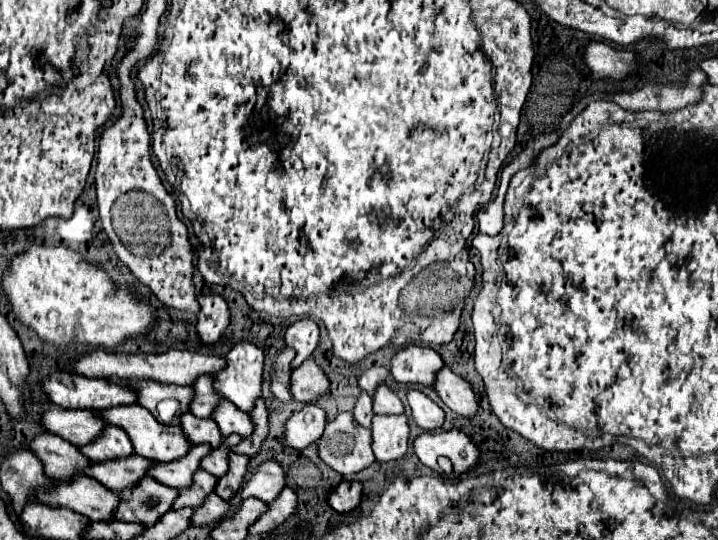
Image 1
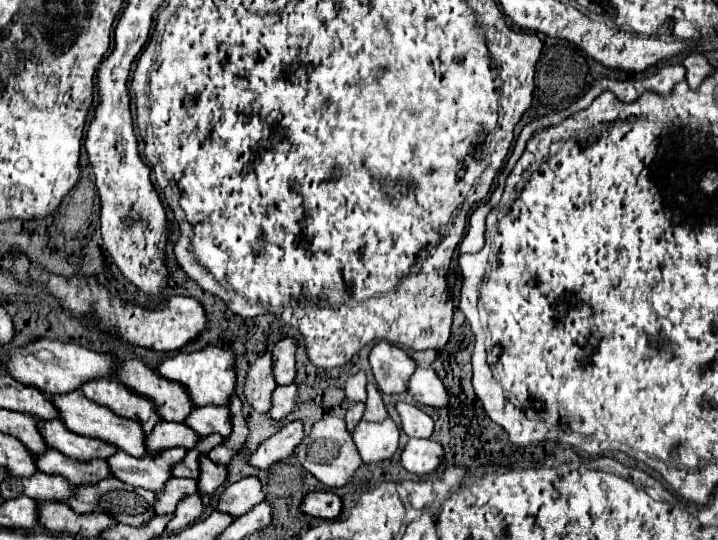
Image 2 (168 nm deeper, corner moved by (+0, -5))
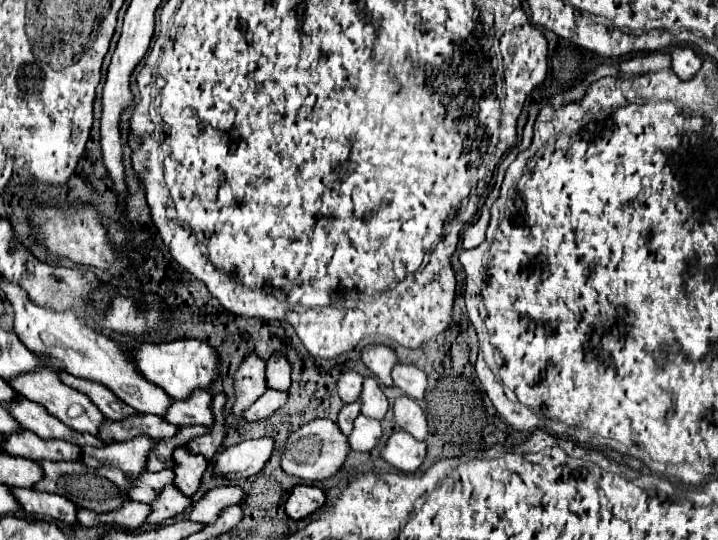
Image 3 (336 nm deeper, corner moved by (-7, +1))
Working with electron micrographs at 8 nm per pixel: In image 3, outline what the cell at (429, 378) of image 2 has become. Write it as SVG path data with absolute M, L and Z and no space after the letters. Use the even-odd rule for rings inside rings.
M394 365L392 369L392 379L394 379L394 385L398 389L402 389L404 395L412 397L412 399L422 399L424 397L424 391L426 391L426 385L428 385L428 379L426 379L426 373L414 365Z

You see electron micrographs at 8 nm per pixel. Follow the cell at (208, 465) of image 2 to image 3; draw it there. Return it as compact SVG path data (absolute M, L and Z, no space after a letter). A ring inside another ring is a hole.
M178 447L172 453L174 459L174 487L186 495L192 497L196 489L200 487L200 477L206 471L206 459L194 453L188 453L188 449Z

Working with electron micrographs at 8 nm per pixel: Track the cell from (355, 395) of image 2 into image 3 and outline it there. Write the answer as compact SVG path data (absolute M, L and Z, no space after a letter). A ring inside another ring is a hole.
M356 371L344 373L344 375L338 379L338 383L336 383L336 391L338 391L340 399L342 399L344 403L356 401L356 399L360 397L360 385L362 385L362 381L364 381L362 375L358 375Z

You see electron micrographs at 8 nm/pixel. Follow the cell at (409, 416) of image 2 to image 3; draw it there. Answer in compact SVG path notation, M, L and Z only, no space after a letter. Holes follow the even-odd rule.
M398 397L394 401L394 421L412 437L416 437L418 441L424 441L428 433L428 423L426 423L424 411L416 405L414 399Z

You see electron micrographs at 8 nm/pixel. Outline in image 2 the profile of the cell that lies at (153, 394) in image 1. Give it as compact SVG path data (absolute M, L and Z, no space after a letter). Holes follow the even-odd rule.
M95 379L95 383L85 383L81 387L87 399L113 409L117 415L127 419L137 419L145 433L151 433L161 419L157 405L147 397L131 391L127 385L113 379Z

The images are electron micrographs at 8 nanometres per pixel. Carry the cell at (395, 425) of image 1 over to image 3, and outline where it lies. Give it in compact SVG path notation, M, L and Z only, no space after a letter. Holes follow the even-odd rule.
M358 415L354 421L354 429L348 435L348 445L352 451L372 451L380 437L382 437L380 421Z

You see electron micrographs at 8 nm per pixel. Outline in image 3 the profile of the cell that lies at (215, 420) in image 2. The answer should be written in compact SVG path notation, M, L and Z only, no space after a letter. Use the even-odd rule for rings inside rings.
M194 389L190 397L176 399L164 413L164 419L172 425L212 425L210 411L212 395L206 389Z

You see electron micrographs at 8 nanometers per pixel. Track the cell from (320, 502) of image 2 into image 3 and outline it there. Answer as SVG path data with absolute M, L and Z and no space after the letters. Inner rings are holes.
M296 485L288 497L288 501L284 503L284 513L298 521L308 517L310 513L314 513L316 509L320 509L324 505L324 491L318 487L310 487L310 485Z

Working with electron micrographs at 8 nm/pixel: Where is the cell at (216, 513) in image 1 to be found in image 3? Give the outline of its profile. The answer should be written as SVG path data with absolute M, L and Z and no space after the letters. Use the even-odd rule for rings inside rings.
M166 485L160 495L152 501L152 511L148 515L148 523L162 523L168 519L174 519L176 515L180 515L186 507L190 505L188 497L180 497L180 493L176 493L176 487Z

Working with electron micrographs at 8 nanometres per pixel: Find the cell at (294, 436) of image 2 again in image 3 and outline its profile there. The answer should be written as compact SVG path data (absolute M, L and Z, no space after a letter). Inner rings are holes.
M268 437L242 441L234 447L228 447L216 457L212 477L224 477L228 481L252 477L262 471L264 463L270 459L272 447L274 441Z

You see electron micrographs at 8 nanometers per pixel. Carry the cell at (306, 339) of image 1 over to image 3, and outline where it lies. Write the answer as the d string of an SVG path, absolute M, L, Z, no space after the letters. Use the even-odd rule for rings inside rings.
M272 355L266 361L266 387L268 389L276 389L276 391L288 391L290 387L290 363L286 359L286 355Z

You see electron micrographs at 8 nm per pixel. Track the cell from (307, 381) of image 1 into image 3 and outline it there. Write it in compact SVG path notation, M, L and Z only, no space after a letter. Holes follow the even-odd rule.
M268 389L258 401L254 401L244 413L242 413L242 419L254 423L258 419L266 419L270 417L276 409L280 409L288 399L288 393L276 393L274 389Z

